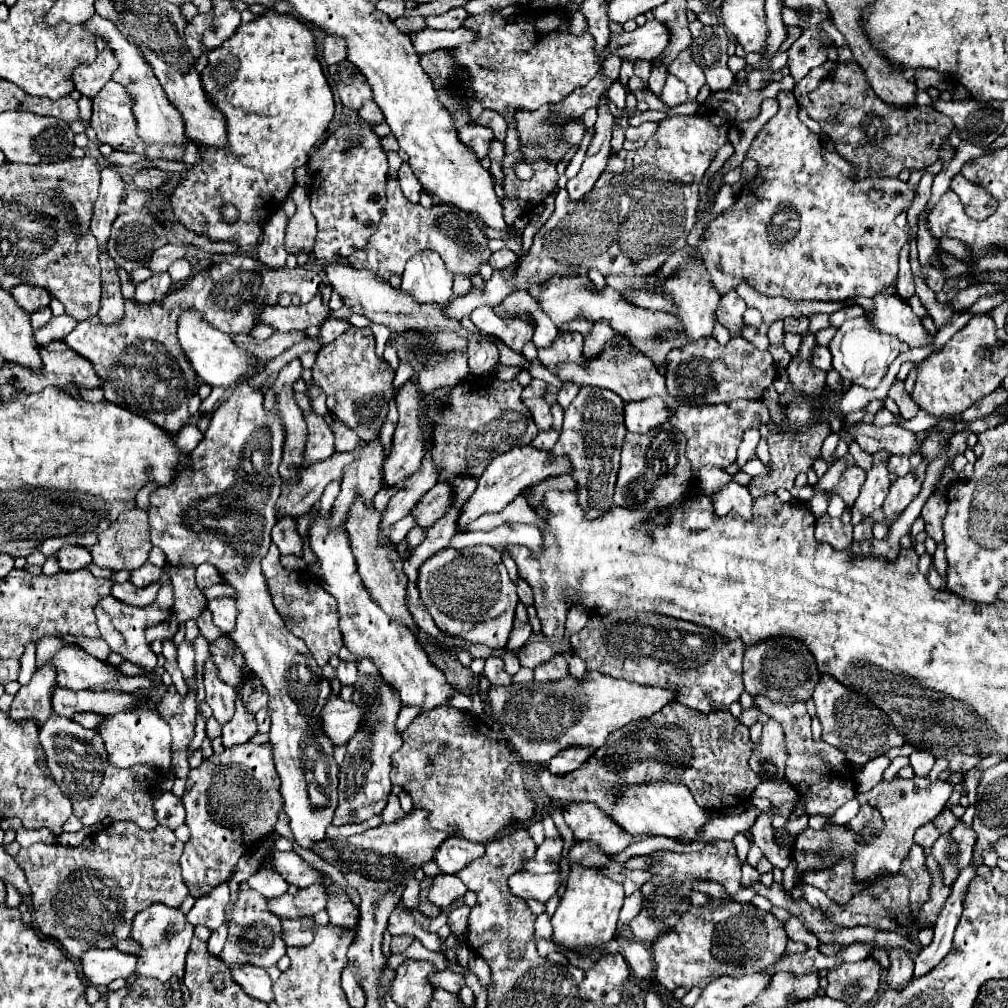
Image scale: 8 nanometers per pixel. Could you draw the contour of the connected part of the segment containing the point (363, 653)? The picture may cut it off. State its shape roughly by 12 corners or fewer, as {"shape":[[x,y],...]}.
{"shape":[[316,517],[320,585],[344,645],[372,659],[404,705],[456,693],[414,635],[360,581],[344,529]]}

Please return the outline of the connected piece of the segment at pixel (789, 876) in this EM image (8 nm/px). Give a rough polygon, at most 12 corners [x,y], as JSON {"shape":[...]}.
{"shape":[[794,860],[783,870],[782,886],[794,888],[796,866]]}

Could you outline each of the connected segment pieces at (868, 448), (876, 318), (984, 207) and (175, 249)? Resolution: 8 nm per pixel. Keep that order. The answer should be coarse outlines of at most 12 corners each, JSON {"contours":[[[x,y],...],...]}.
{"contours":[[[850,425],[866,453],[914,455],[920,441],[900,425]],[[876,295],[870,319],[910,347],[934,341],[906,301]],[[958,173],[950,189],[970,217],[990,215],[990,195]],[[168,243],[146,263],[162,273],[172,261],[186,257],[186,245]]]}

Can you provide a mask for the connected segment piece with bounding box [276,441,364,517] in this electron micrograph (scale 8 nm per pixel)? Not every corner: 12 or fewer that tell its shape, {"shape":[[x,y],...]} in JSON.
{"shape":[[364,441],[350,453],[334,453],[282,485],[276,513],[300,517],[320,499],[324,487],[342,479]]}

